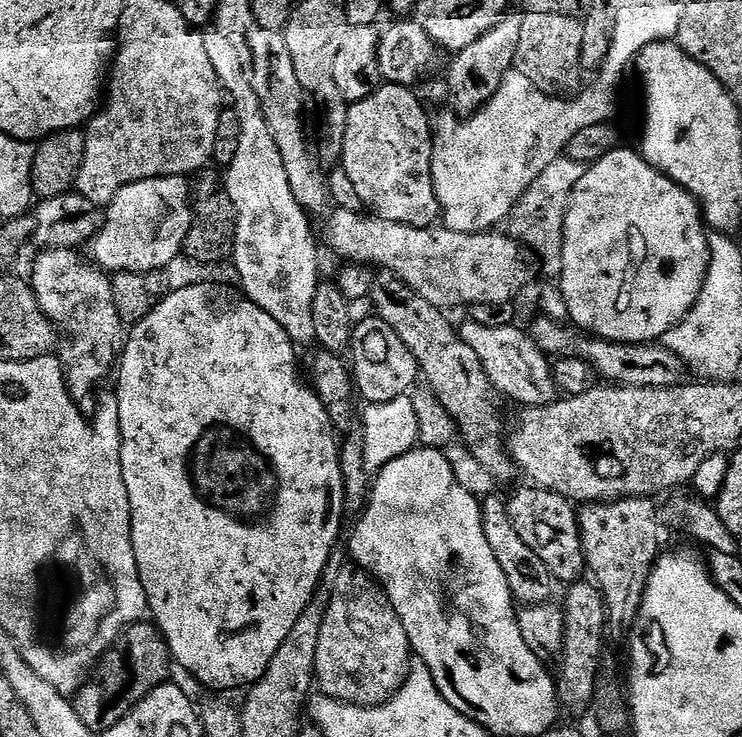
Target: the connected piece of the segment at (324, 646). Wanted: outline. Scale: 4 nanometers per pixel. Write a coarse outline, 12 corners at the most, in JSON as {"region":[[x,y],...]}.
{"region":[[363,570],[332,588],[315,683],[379,706],[413,671],[388,593]]}

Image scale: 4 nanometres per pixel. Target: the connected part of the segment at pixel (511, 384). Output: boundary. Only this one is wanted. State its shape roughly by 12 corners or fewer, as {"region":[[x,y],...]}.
{"region":[[459,325],[497,393],[556,403],[553,365],[525,329]]}

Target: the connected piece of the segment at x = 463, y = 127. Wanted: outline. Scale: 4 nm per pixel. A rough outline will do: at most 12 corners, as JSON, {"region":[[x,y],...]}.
{"region":[[527,71],[434,136],[443,227],[487,232],[604,108]]}

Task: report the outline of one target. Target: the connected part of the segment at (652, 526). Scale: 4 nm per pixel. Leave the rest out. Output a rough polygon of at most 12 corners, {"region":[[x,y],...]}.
{"region":[[648,498],[579,509],[608,627],[631,633],[664,520]]}

